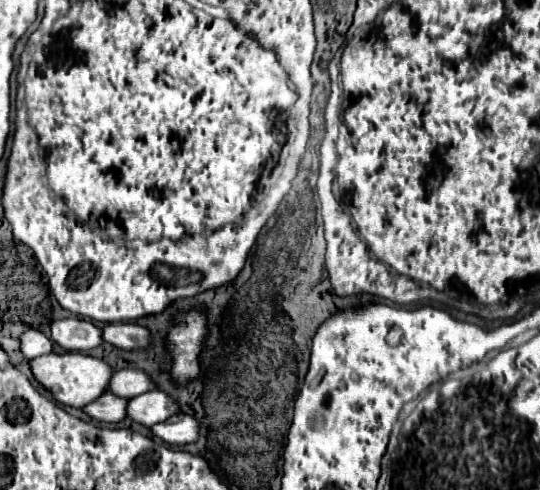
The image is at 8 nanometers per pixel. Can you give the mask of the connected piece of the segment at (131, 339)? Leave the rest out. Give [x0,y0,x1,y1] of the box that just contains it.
[102,324,150,350]

